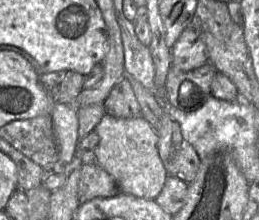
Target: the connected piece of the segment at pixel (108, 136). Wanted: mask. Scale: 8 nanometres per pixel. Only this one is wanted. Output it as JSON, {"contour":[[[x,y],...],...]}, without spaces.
{"contour":[[[106,114],[94,132],[99,136],[95,149],[97,164],[113,178],[120,193],[155,200],[168,173],[159,156],[158,135],[151,125],[141,116],[117,118]]]}

